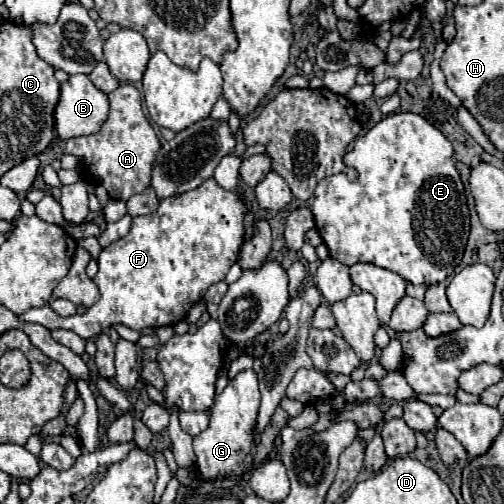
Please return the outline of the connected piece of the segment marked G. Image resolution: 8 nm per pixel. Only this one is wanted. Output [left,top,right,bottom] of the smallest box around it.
[193,370,261,478]

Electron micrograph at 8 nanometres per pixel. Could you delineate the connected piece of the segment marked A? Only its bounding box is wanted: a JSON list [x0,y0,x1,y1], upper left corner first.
[65,84,161,200]

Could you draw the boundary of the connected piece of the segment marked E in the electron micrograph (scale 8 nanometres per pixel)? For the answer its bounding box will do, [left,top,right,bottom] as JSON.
[313,112,469,284]

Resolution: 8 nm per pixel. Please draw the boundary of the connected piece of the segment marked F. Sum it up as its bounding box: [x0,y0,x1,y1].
[19,178,245,340]

